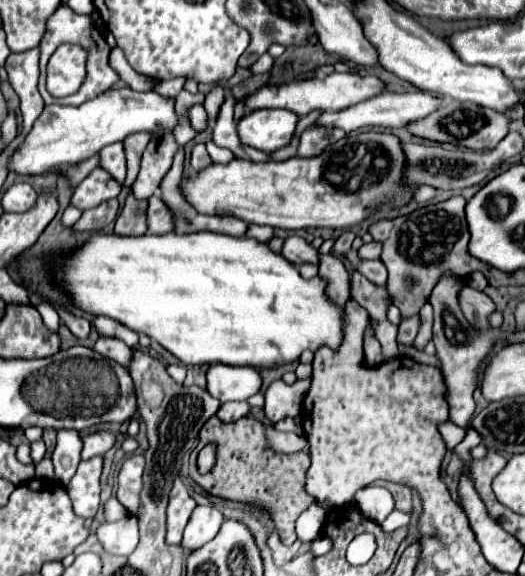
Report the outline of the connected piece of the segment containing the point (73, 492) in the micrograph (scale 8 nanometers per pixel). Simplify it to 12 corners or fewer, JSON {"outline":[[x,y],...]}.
{"outline":[[103,457],[81,461],[67,485],[73,511],[93,517],[99,509]]}

